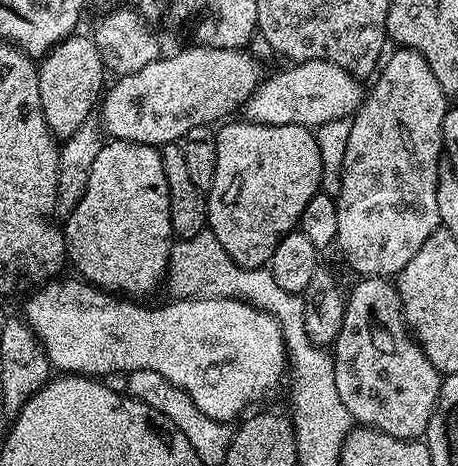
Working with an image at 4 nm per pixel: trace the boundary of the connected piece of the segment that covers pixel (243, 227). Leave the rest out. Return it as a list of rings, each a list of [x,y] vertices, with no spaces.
[[[225,122],[224,128],[216,131],[218,165],[214,165],[214,185],[206,193],[208,205],[207,230],[218,237],[222,249],[243,267],[263,267],[272,258],[278,241],[290,233],[300,222],[306,201],[320,191],[322,157],[316,144],[316,136],[309,128],[266,123]]]

